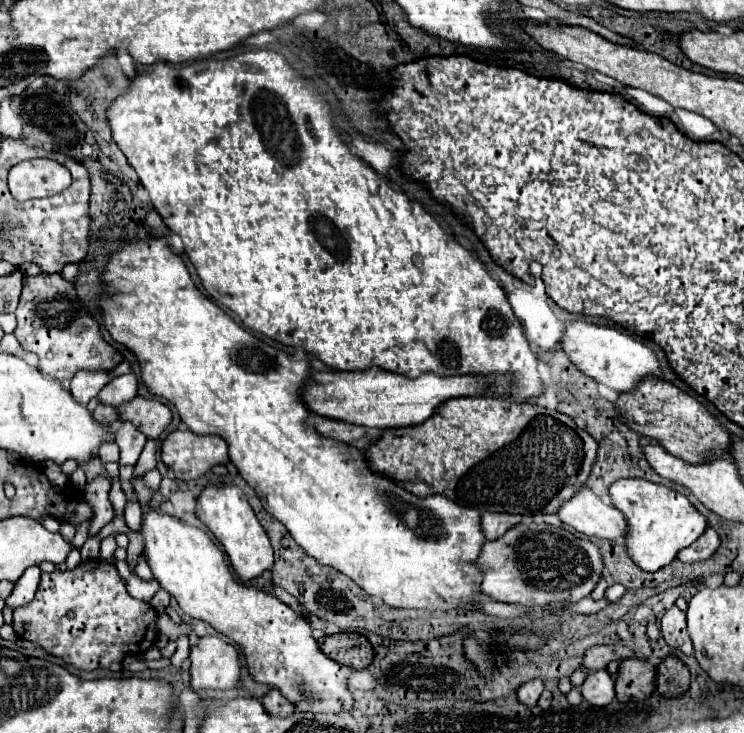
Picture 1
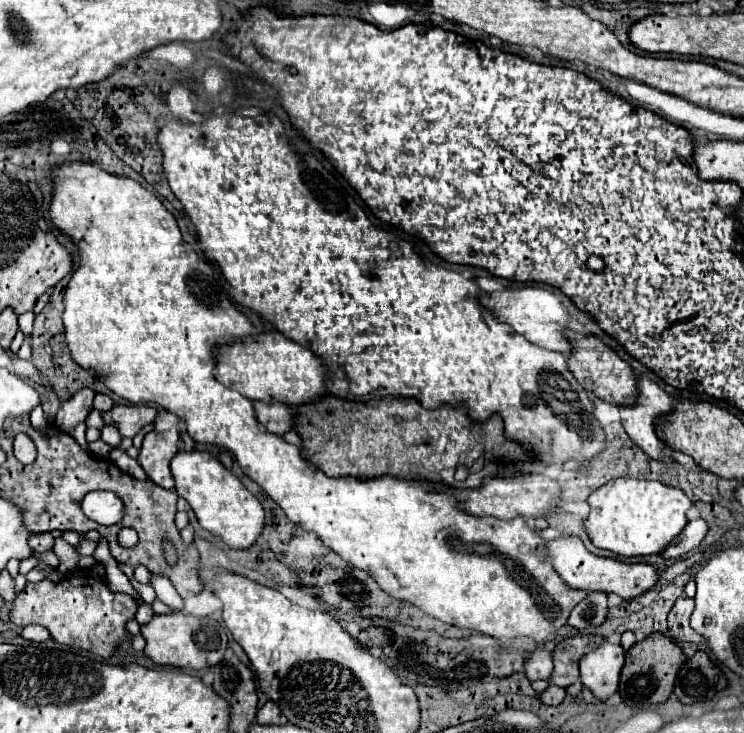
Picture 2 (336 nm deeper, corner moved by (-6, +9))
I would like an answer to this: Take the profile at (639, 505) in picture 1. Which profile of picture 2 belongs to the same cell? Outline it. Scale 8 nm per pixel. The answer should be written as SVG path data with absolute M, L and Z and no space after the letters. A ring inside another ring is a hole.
M614 479L596 489L588 497L588 505L590 513L584 521L584 527L592 545L612 551L620 557L642 557L660 553L664 559L678 559L696 549L708 531L704 519L686 521L686 511L692 507L692 501L686 497L686 493L660 481Z

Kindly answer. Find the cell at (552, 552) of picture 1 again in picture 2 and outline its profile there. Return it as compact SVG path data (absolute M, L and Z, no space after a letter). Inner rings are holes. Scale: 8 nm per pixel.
M560 537L560 539L550 541L548 555L550 555L552 565L558 571L558 575L574 589L604 591L604 593L616 593L622 599L634 599L638 595L642 595L644 591L652 589L660 579L658 571L652 565L646 565L646 563L630 565L630 563L622 563L616 559L606 559L606 557L596 557L596 555L588 553L578 537Z

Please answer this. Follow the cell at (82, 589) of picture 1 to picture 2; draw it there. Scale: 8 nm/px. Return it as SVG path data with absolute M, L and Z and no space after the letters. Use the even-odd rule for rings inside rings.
M44 579L38 583L26 583L22 593L18 593L14 599L12 623L20 627L42 625L58 643L92 651L100 657L110 657L120 641L124 641L126 621L134 617L134 613L134 599L130 595L110 591L104 581L96 581L94 585L72 585L68 579L62 583Z

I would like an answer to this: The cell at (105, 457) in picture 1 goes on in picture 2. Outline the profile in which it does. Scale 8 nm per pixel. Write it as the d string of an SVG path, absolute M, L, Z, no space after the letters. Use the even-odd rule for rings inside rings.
M114 405L104 413L104 423L114 425L122 437L134 437L142 427L150 425L156 417L156 409L148 405Z

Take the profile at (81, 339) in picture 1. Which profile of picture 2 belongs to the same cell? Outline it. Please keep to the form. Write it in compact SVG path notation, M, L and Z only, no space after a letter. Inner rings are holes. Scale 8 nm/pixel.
M82 389L78 391L70 401L62 403L56 413L56 427L62 431L68 431L70 427L76 427L78 423L84 423L88 413L92 411L92 399L94 399L92 389Z

